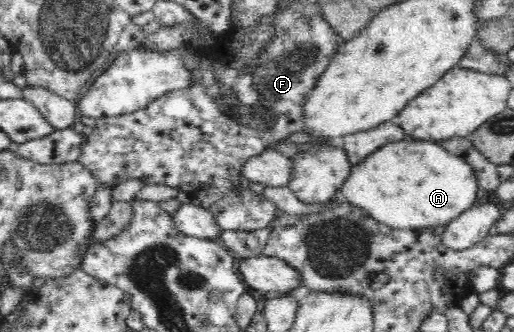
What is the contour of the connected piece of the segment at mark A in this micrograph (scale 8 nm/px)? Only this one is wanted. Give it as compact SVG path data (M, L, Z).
M407 140L382 143L359 162L353 162L339 193L389 226L420 229L446 225L474 203L478 188L472 168L440 143Z

